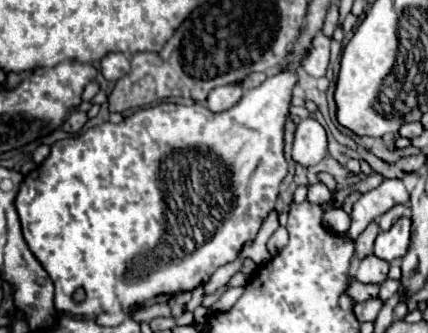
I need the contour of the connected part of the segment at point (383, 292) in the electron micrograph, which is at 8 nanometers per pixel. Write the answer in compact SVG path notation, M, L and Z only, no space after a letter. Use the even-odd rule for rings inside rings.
M386 279L386 281L380 285L380 291L378 291L378 299L380 299L380 301L386 301L386 299L388 299L388 297L392 297L396 291L398 291L398 281Z

